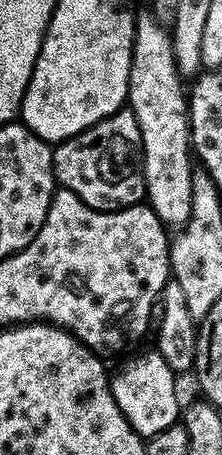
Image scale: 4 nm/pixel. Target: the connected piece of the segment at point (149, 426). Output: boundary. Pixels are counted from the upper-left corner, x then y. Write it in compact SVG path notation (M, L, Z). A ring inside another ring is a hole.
M157 351L139 353L132 361L123 365L119 374L110 378L113 399L117 399L117 407L125 415L125 419L146 439L157 431L165 431L165 427L176 424L181 417L181 404L175 394L177 374L165 363L165 359Z

